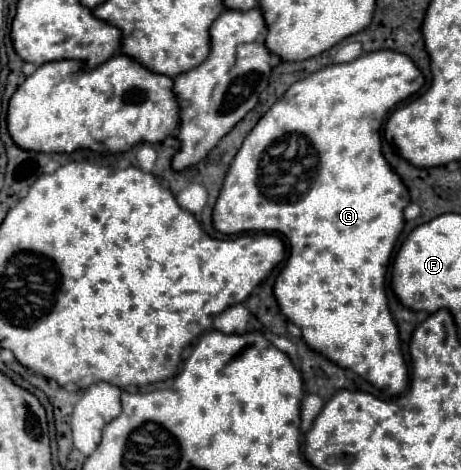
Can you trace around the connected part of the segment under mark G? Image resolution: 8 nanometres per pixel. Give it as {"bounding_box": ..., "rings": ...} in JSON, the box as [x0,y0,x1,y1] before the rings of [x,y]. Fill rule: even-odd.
{"bounding_box":[212,51,424,398],"rings":[[[396,51],[364,53],[350,63],[324,67],[294,83],[244,139],[212,213],[214,229],[224,235],[276,231],[288,239],[290,259],[274,283],[282,315],[302,329],[302,339],[310,349],[358,373],[390,398],[406,389],[408,373],[398,349],[398,329],[388,311],[384,281],[394,243],[404,227],[402,211],[410,203],[410,195],[382,157],[380,129],[388,111],[422,85],[424,77],[412,59]]]}

